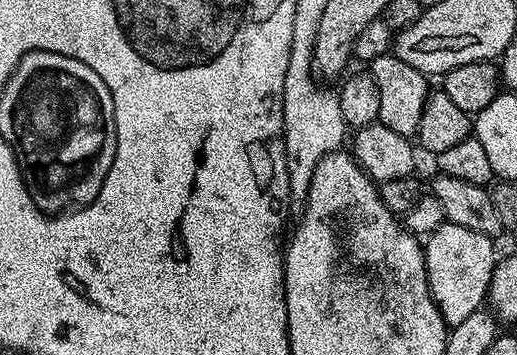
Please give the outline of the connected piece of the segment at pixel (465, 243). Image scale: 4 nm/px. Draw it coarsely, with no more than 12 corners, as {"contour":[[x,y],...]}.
{"contour":[[444,223],[425,241],[447,326],[484,308],[496,242]]}

